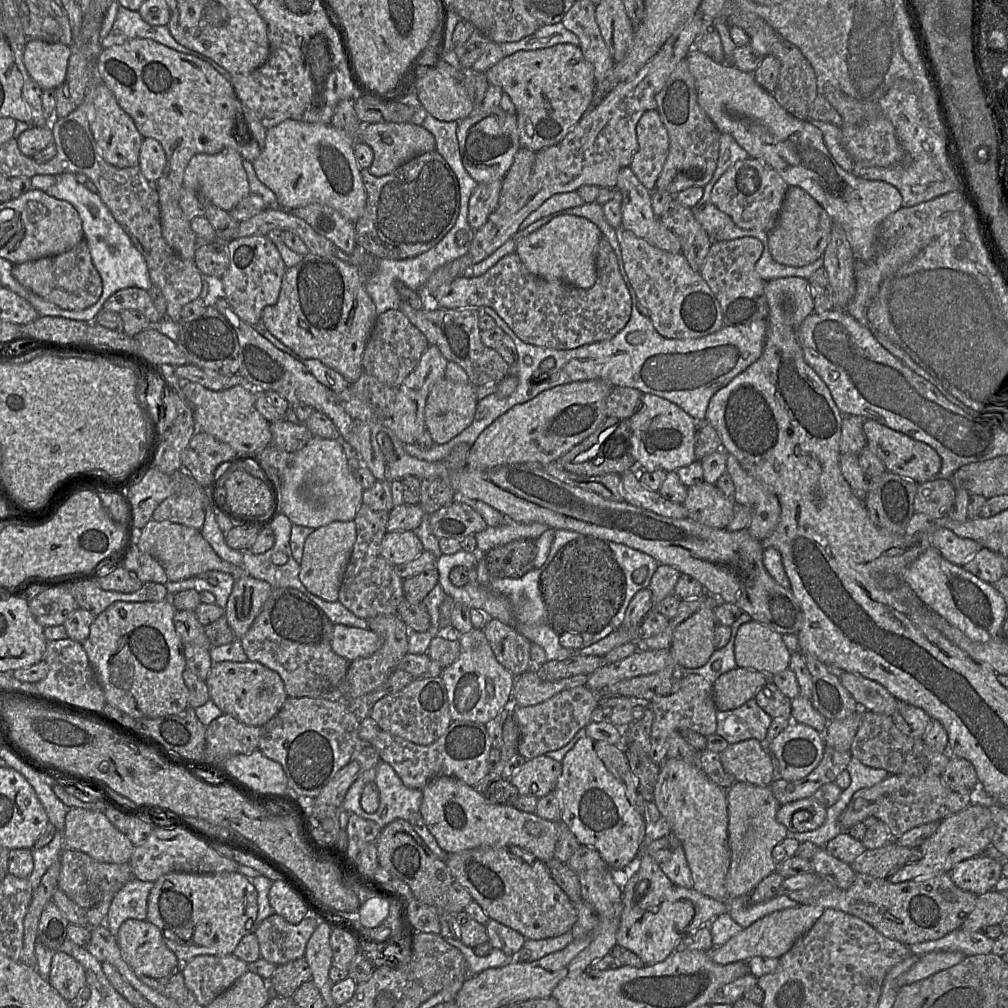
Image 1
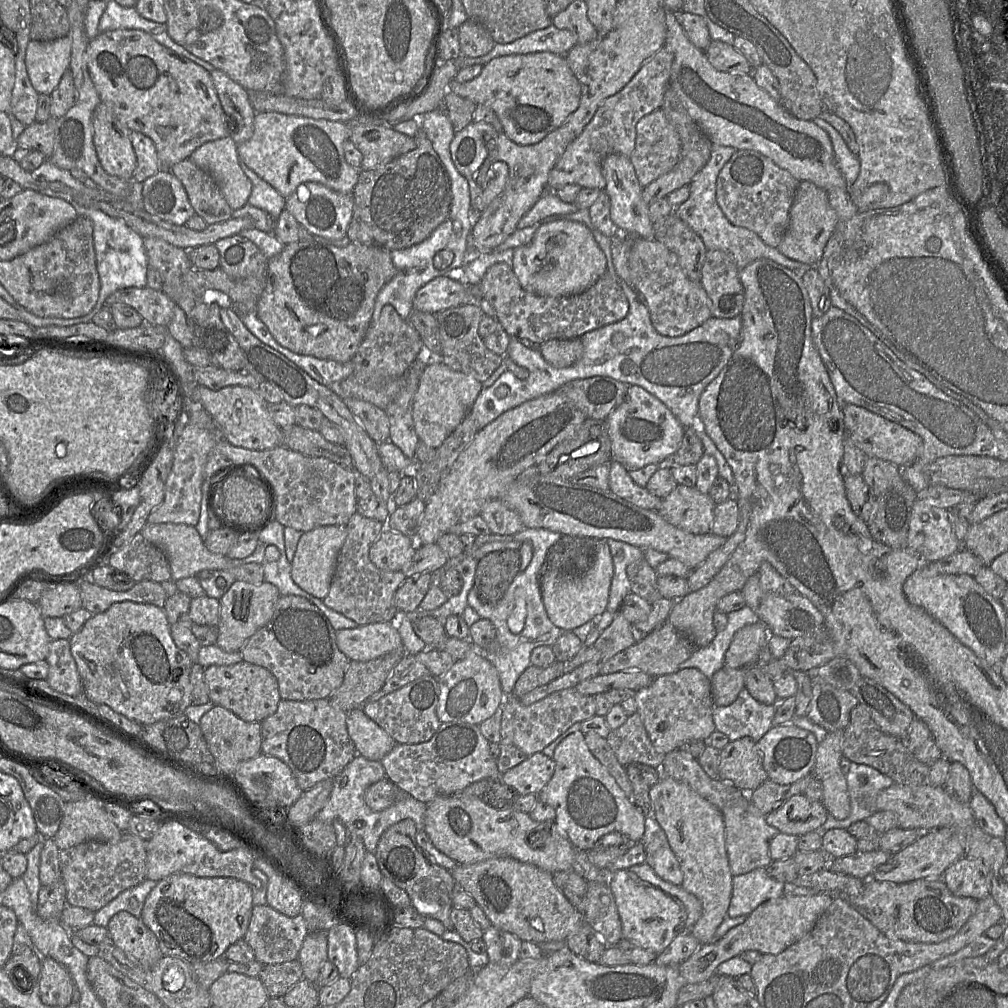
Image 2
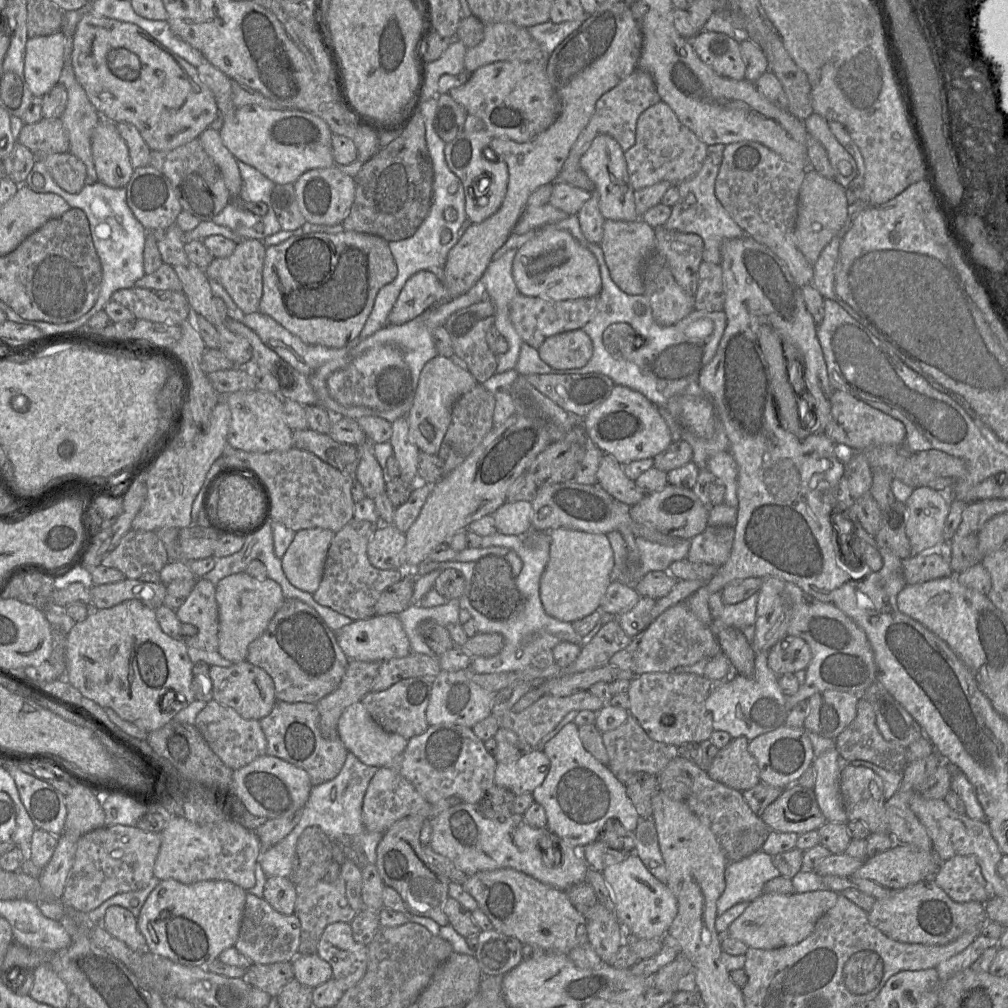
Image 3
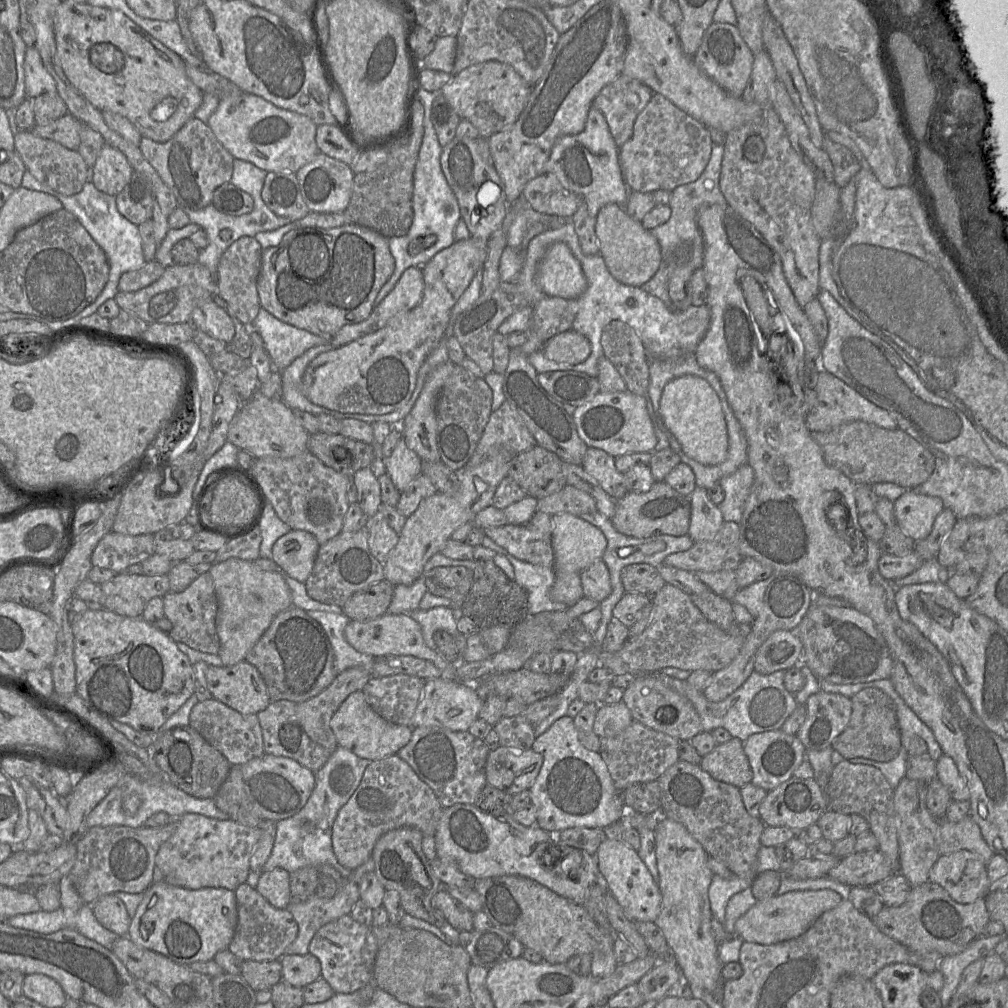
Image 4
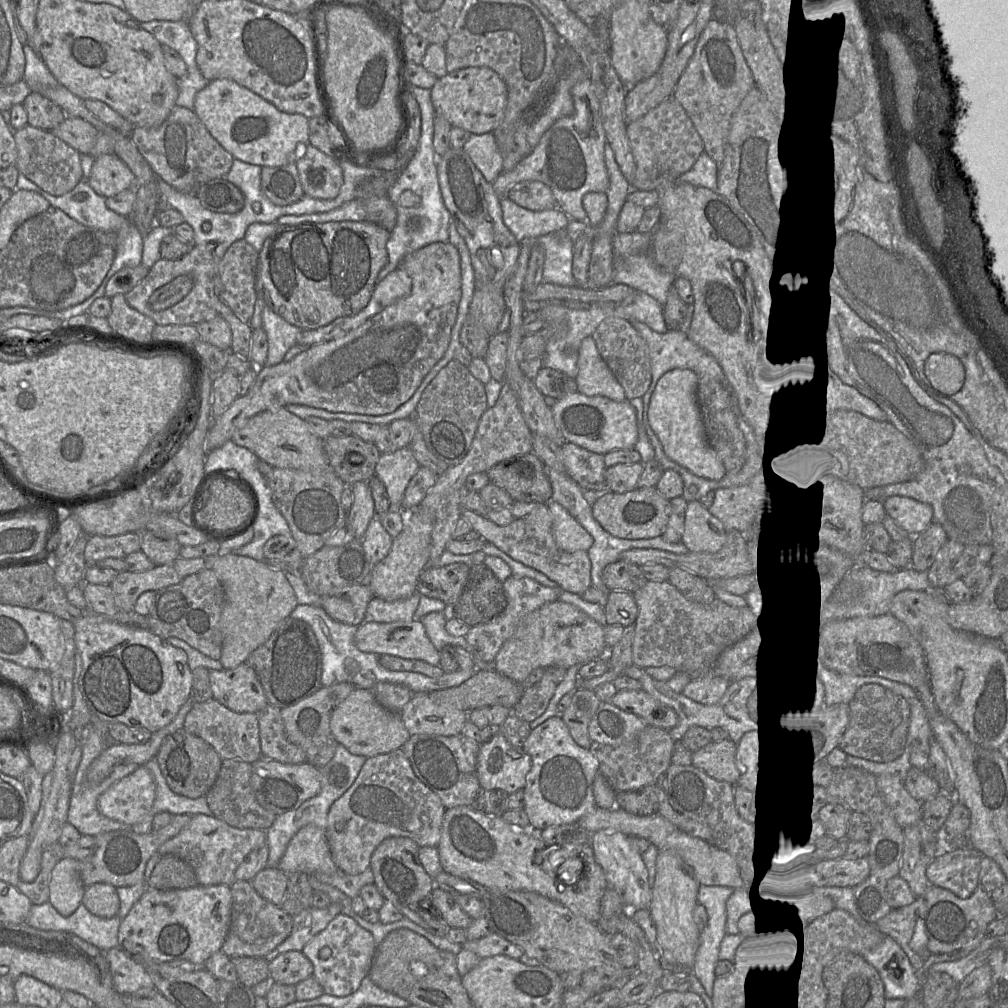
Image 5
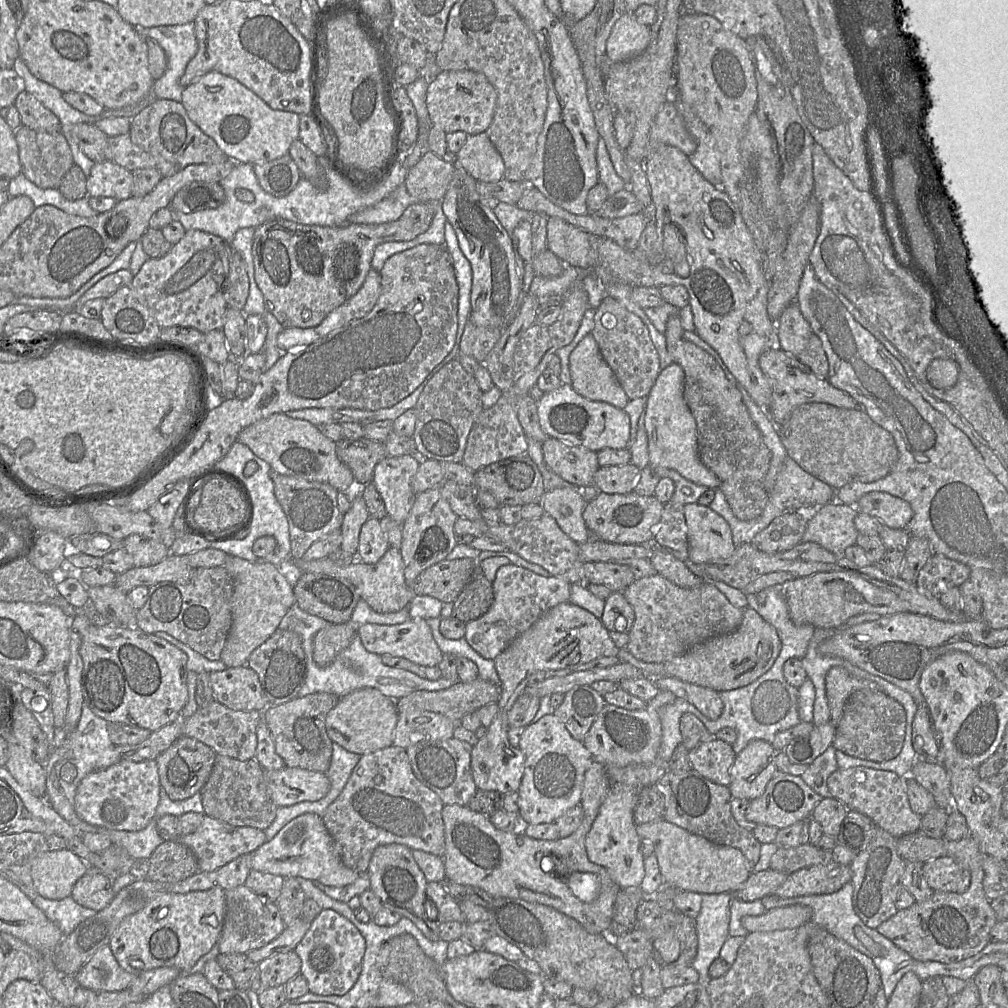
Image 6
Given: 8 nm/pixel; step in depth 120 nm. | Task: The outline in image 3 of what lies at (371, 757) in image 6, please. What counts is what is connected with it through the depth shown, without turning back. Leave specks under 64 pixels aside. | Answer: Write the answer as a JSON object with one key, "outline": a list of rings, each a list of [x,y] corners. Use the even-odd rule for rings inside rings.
{"outline":[[[380,767],[369,782],[362,804],[362,820],[369,832],[384,833],[398,820],[418,813],[428,803],[403,776],[390,767]]]}

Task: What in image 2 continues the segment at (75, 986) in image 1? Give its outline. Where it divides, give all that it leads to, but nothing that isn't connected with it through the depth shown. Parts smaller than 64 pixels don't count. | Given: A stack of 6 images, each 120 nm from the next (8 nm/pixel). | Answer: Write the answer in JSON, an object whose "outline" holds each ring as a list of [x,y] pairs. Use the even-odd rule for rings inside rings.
{"outline":[[[43,957],[39,975],[41,1001],[48,1006],[68,1007],[72,1002],[74,981],[67,969],[50,957]]]}

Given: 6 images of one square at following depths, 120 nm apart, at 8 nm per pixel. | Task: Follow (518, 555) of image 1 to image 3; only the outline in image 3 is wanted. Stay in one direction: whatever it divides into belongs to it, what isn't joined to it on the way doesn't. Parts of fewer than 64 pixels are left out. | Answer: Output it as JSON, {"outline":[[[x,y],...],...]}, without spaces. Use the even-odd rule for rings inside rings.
{"outline":[[[487,555],[476,561],[468,598],[474,609],[495,621],[515,617],[525,607],[525,598],[516,586],[510,564],[504,557],[496,555]]]}

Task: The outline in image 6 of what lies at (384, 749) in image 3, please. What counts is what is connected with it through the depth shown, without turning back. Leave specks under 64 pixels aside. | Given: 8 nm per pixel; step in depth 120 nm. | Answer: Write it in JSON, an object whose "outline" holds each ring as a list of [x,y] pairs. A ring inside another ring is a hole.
{"outline":[[[362,688],[341,697],[327,714],[325,727],[329,738],[349,752],[359,755],[393,745],[394,731],[399,718],[396,701],[374,688]]]}

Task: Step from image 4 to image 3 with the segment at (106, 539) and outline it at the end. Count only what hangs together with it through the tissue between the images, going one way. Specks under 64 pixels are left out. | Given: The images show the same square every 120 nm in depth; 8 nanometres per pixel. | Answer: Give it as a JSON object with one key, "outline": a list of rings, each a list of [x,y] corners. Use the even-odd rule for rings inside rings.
{"outline":[[[130,530],[101,565],[121,571],[128,579],[139,579],[148,572],[160,572],[168,563],[162,541],[154,531]]]}

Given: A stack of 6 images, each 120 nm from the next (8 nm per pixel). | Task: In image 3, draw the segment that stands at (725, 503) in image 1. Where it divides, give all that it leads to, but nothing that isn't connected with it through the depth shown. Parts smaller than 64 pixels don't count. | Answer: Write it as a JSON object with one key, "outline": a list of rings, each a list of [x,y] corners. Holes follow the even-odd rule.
{"outline":[[[670,484],[661,491],[646,494],[641,501],[630,506],[629,509],[629,514],[635,522],[650,525],[663,533],[686,540],[691,540],[708,527],[709,512],[692,489]]]}

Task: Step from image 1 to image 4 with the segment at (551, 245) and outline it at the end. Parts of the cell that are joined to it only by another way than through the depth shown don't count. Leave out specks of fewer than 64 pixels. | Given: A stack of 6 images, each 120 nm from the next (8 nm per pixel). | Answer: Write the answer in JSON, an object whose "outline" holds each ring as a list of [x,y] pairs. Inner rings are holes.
{"outline":[[[557,242],[547,250],[536,279],[542,291],[550,297],[576,300],[587,288],[580,262],[563,242]]]}

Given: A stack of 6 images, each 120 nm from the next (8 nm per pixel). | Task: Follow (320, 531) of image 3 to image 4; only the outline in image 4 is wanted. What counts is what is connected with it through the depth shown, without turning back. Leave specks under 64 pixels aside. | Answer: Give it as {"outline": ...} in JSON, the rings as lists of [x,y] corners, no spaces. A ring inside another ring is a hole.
{"outline":[[[290,530],[273,544],[272,559],[288,576],[305,584],[319,548],[320,544],[312,533]]]}

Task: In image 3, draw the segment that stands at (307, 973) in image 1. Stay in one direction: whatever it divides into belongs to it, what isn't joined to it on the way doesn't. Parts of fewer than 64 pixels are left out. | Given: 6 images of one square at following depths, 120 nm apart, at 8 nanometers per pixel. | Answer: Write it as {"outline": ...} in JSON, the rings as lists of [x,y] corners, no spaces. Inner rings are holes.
{"outline":[[[291,962],[251,964],[247,969],[245,978],[252,987],[275,998],[281,989],[294,979],[294,971]]]}

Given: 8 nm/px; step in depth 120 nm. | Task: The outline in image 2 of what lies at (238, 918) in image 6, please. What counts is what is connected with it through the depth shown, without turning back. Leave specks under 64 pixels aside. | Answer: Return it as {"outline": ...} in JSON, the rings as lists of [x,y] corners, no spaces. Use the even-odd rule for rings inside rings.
{"outline":[[[255,905],[243,939],[254,952],[255,960],[263,965],[276,965],[297,960],[302,944],[308,935],[304,918],[299,914],[288,917],[269,905]]]}

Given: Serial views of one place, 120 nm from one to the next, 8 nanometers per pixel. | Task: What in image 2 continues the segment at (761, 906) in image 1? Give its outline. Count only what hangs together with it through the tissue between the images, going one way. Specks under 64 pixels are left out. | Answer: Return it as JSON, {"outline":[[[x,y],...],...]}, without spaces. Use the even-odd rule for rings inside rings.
{"outline":[[[766,868],[732,876],[732,895],[727,916],[748,916],[763,902],[783,895],[784,883],[768,875]]]}

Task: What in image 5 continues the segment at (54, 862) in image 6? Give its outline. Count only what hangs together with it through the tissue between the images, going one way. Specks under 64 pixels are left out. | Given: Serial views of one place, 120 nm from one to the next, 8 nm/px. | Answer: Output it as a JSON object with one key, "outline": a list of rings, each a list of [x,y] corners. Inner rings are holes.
{"outline":[[[63,857],[52,870],[48,902],[62,916],[68,917],[82,904],[84,889],[81,862]]]}

